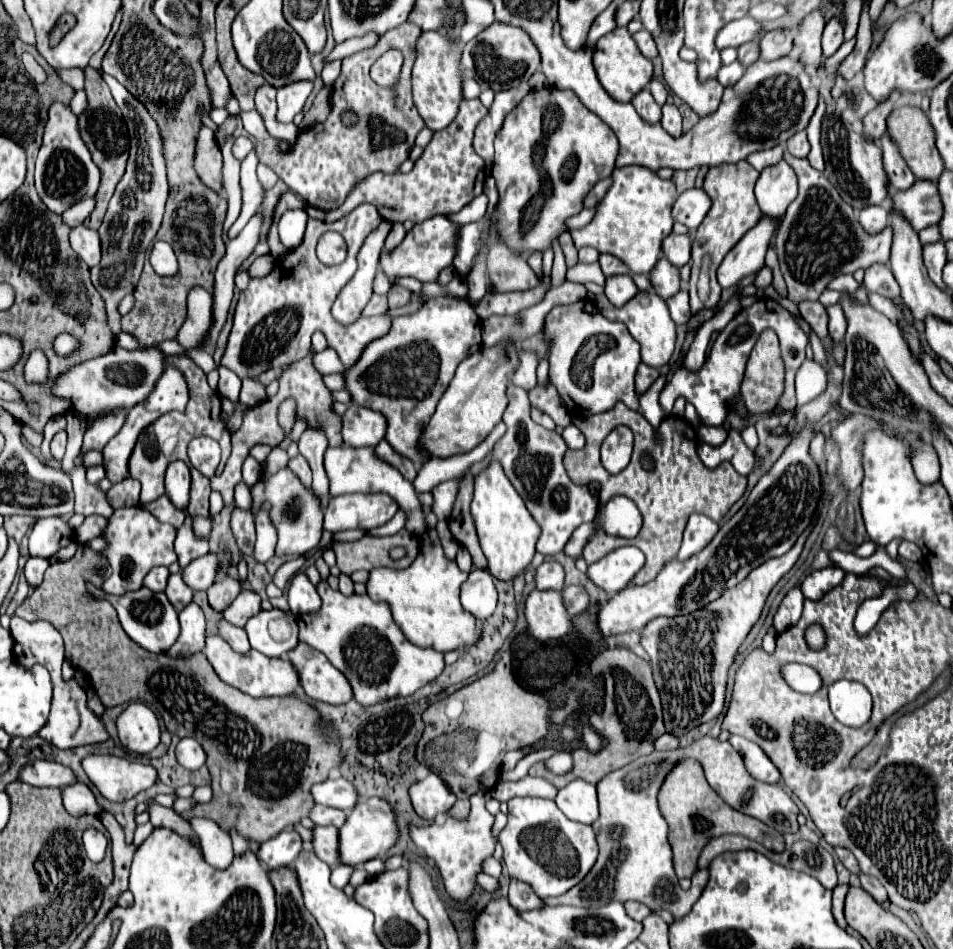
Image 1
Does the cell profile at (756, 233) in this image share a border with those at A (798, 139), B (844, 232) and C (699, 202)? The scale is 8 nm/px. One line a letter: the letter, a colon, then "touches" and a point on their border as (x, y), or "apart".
A: apart
B: touches (776, 230)
C: apart

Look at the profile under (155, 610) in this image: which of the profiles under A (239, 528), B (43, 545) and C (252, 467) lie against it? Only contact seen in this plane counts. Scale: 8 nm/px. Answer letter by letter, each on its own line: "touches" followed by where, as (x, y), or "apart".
A: apart
B: apart
C: apart

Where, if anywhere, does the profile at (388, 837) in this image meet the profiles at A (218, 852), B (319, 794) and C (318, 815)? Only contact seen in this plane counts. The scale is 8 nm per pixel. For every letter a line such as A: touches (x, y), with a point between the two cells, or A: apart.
A: apart
B: touches (353, 806)
C: touches (344, 821)

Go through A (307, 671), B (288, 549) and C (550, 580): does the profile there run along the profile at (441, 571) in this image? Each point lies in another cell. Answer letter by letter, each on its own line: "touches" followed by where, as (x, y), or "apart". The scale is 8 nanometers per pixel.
A: apart
B: apart
C: apart

